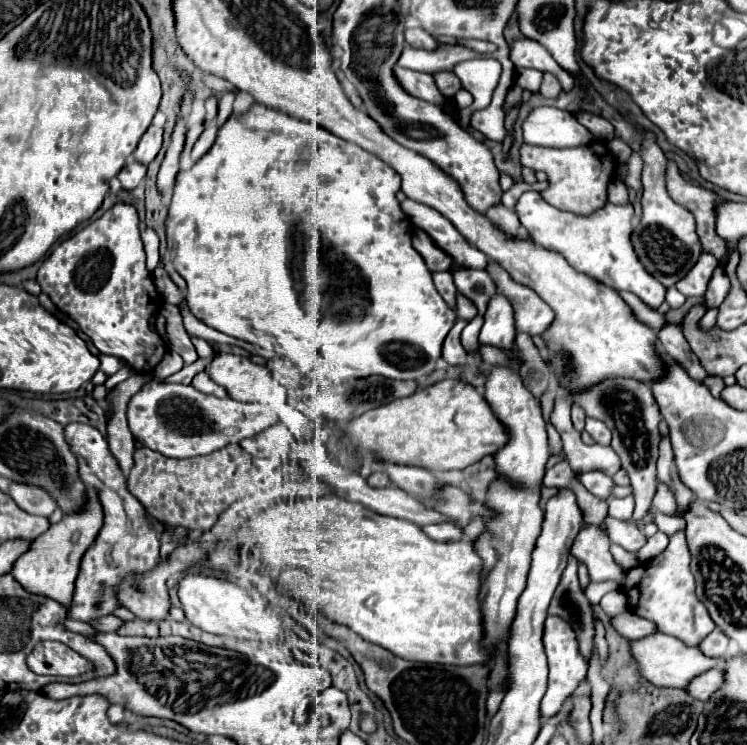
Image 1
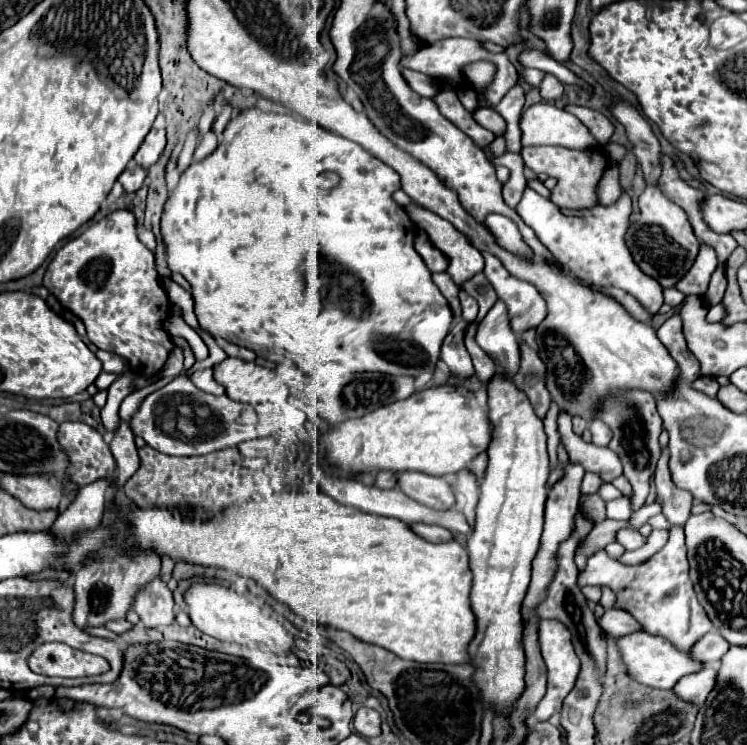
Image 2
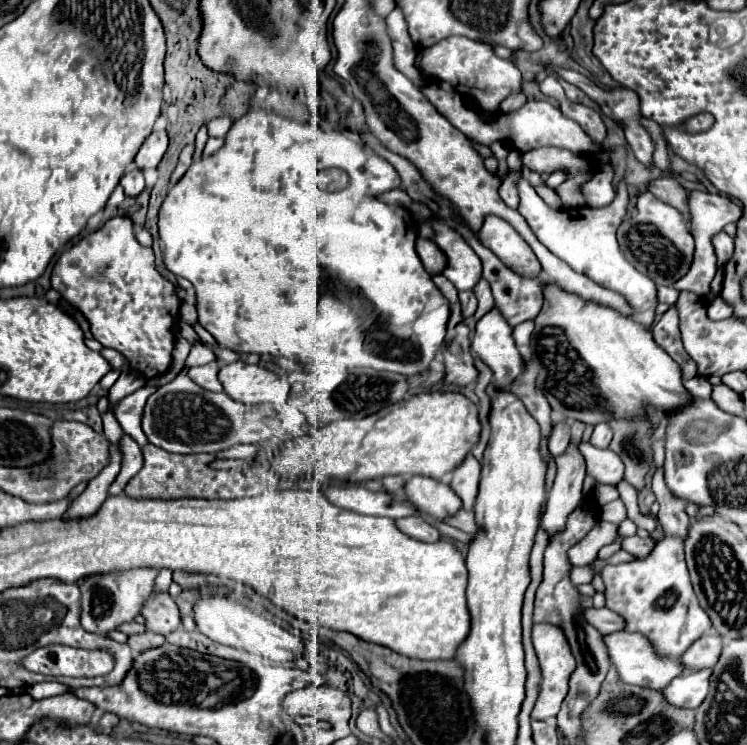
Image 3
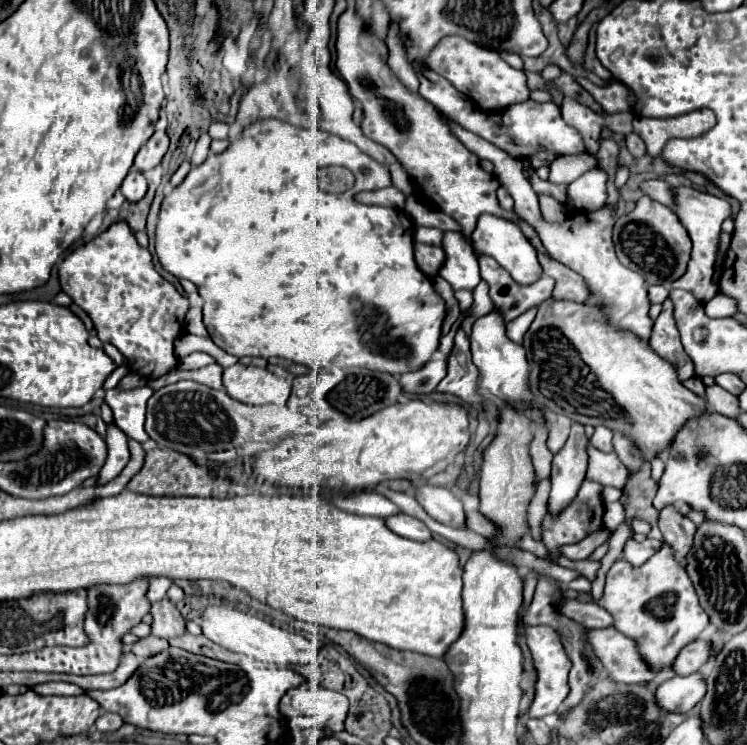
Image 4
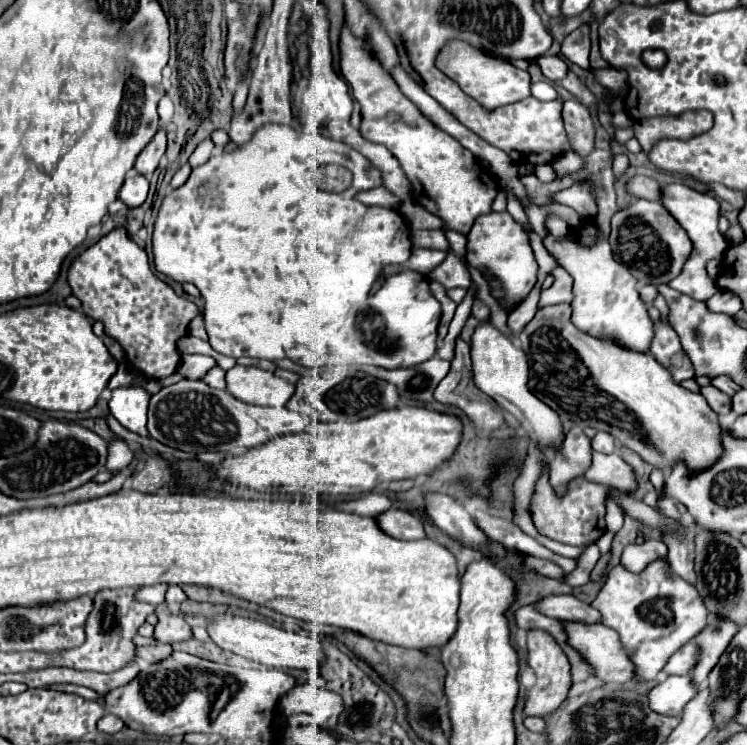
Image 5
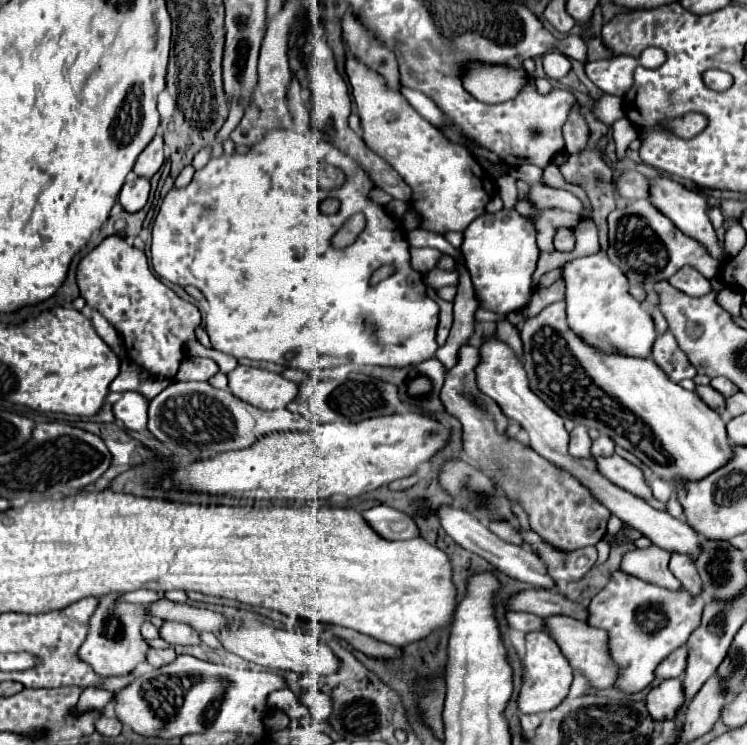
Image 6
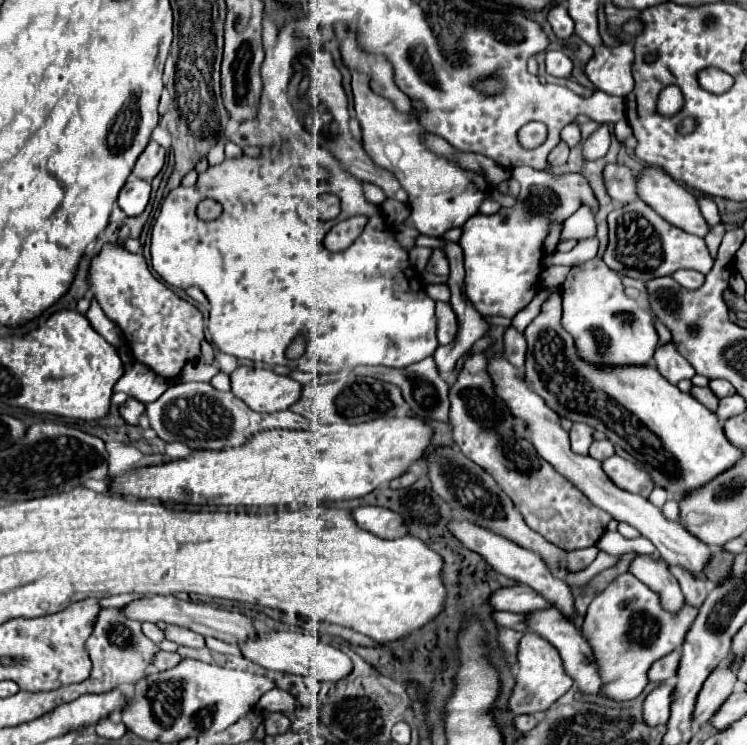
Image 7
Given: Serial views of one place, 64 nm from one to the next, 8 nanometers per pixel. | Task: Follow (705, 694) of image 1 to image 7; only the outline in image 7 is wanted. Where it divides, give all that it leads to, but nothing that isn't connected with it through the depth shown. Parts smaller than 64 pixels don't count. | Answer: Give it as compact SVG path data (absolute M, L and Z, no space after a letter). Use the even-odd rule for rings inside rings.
M660 684L660 688L654 688L648 698L644 700L644 724L646 726L658 726L666 724L670 718L670 698L672 698L672 684Z

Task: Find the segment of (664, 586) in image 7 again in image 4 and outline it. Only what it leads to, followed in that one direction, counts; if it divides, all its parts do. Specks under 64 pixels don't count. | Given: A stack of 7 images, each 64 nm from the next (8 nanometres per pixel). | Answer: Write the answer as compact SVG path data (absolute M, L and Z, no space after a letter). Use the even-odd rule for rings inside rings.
M646 538L642 542L636 542L636 540L628 540L624 544L624 560L630 562L632 566L640 566L644 564L648 558L652 558L652 554L656 554L656 550L660 550L662 542L660 540L652 540L652 538Z

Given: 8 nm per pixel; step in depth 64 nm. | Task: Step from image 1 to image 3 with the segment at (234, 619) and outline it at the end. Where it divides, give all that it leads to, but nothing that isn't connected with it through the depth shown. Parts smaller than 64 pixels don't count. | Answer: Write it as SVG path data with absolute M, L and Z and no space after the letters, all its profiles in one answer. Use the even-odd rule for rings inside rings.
M202 598L196 602L194 606L194 620L196 626L202 634L206 634L210 640L224 644L224 646L232 646L232 648L242 648L250 654L258 654L264 656L268 660L274 662L292 662L298 660L302 656L306 656L306 644L300 642L298 636L286 632L284 628L276 626L274 622L262 618L256 612L250 612L246 606L228 600L228 598Z

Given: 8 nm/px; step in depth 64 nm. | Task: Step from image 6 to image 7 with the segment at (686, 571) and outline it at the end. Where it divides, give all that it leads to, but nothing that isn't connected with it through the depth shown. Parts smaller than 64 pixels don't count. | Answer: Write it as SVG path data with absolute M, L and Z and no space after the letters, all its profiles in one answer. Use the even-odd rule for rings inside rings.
M670 566L670 572L676 576L676 580L680 582L680 588L682 588L682 594L684 594L684 600L688 606L692 608L700 608L704 598L708 596L708 586L702 578L694 578L690 576L688 572L684 572L682 568L678 566Z

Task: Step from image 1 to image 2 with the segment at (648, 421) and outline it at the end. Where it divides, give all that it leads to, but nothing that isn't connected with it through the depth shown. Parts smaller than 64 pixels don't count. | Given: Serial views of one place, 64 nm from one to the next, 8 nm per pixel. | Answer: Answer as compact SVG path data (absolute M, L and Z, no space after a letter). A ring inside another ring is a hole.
M630 390L628 394L620 394L620 398L616 398L616 400L606 400L604 406L600 408L598 416L614 432L610 448L620 456L620 460L624 464L624 476L630 480L630 484L634 488L632 508L640 510L648 496L650 478L652 478L652 474L656 470L656 462L660 458L658 436L662 432L662 418L658 414L656 400L652 394L646 391Z

